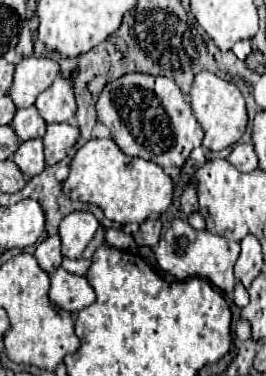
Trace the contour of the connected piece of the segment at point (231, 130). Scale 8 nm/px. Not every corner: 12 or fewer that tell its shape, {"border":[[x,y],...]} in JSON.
{"border":[[199,72],[191,108],[203,146],[223,150],[247,128],[241,90]]}

